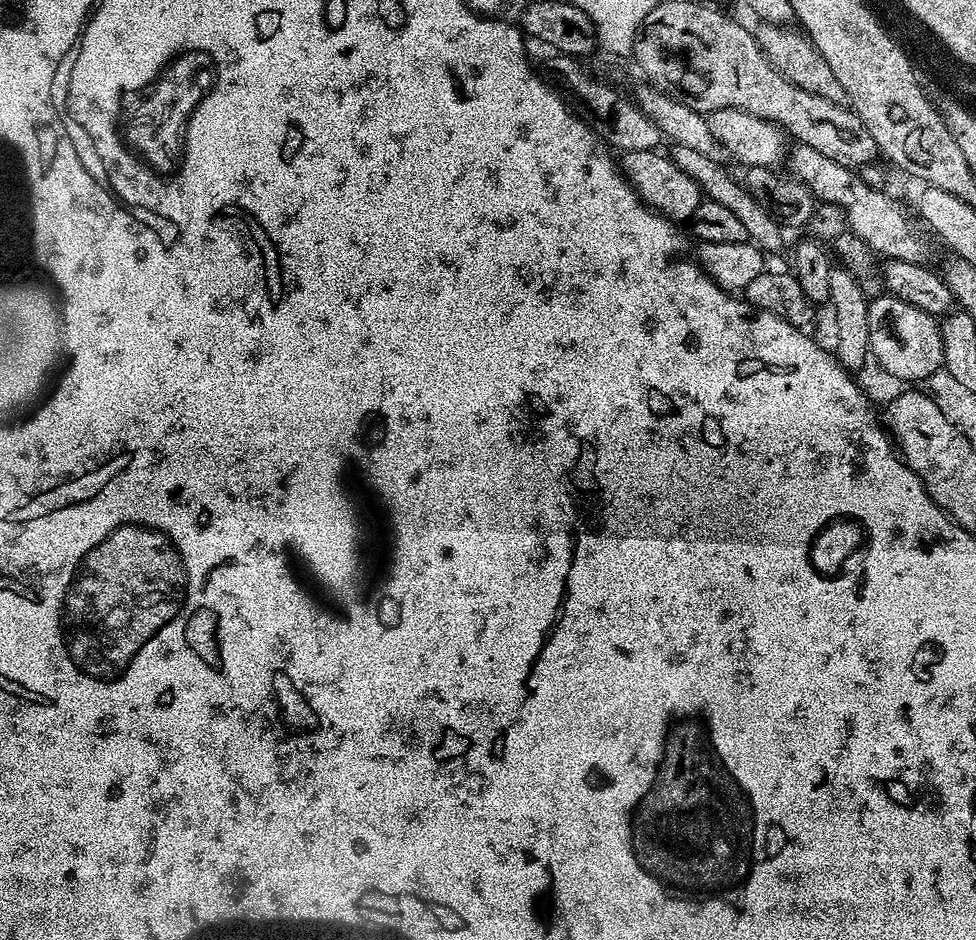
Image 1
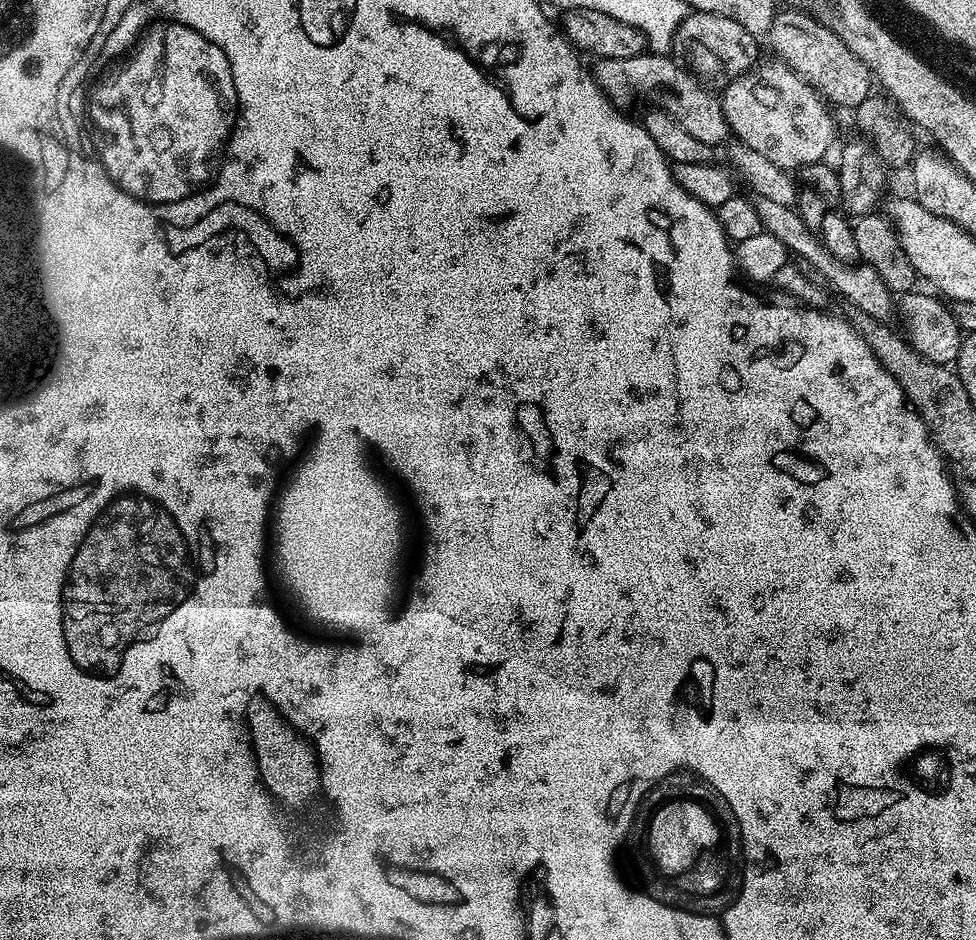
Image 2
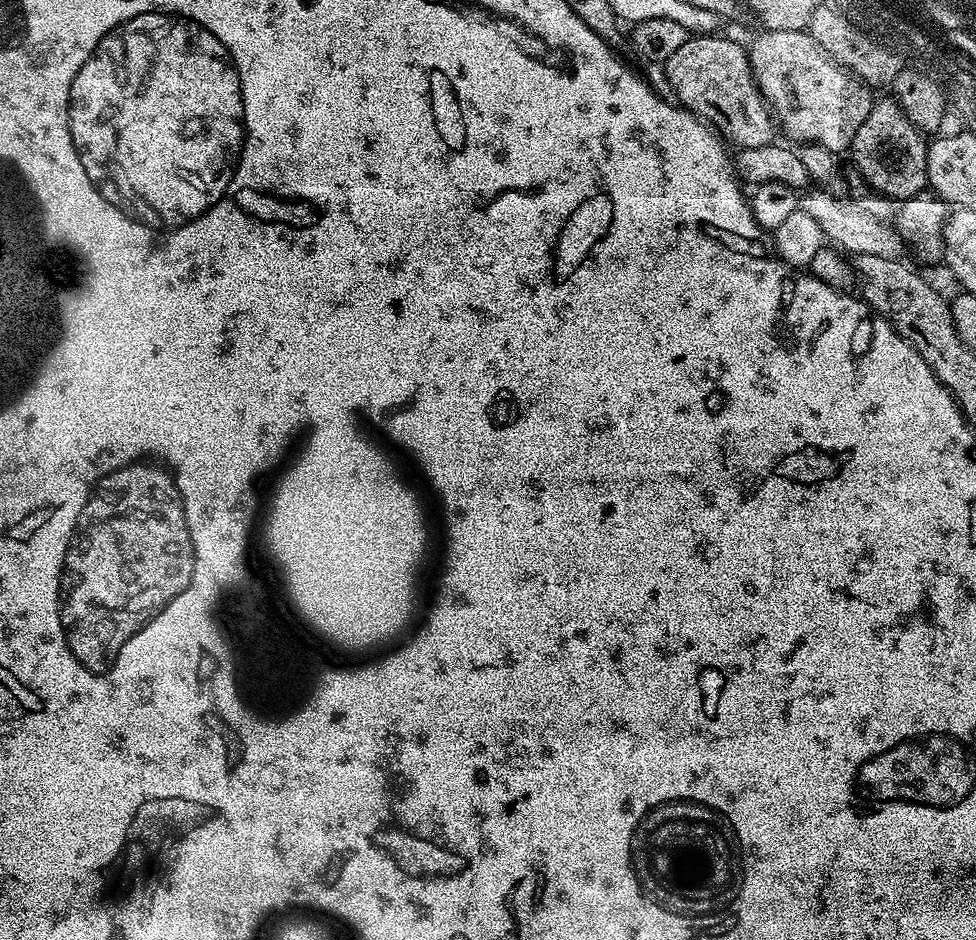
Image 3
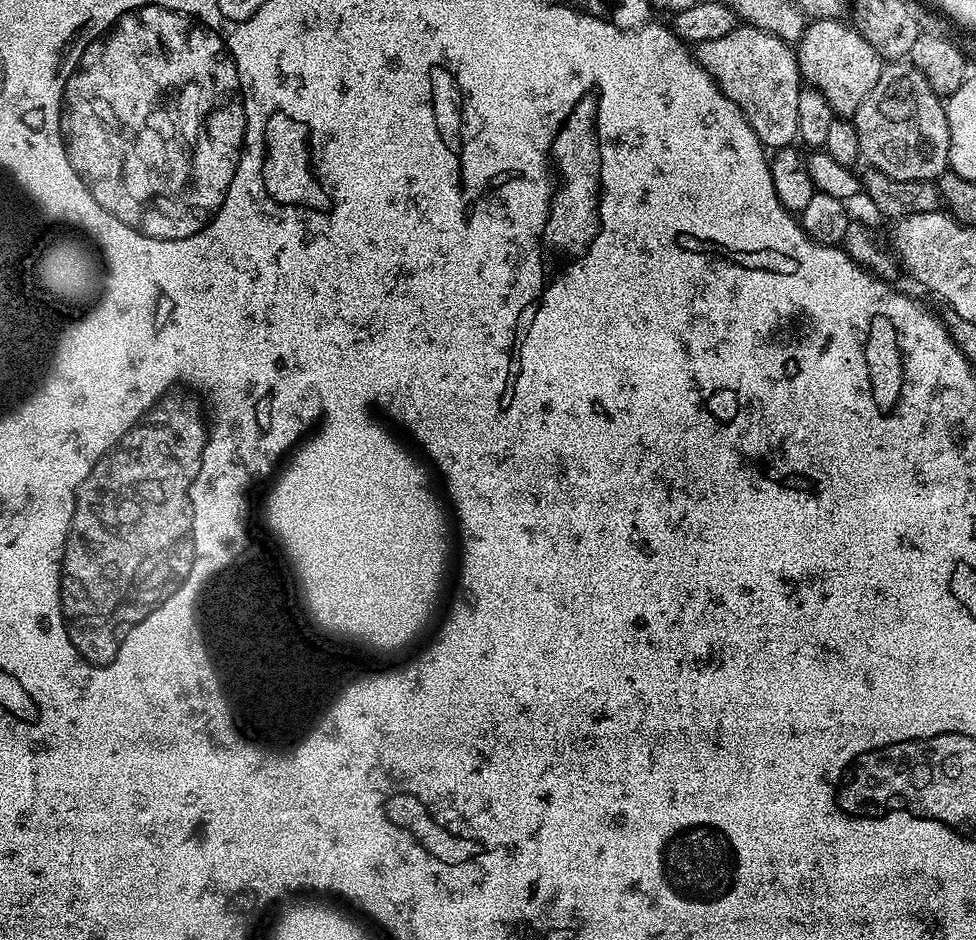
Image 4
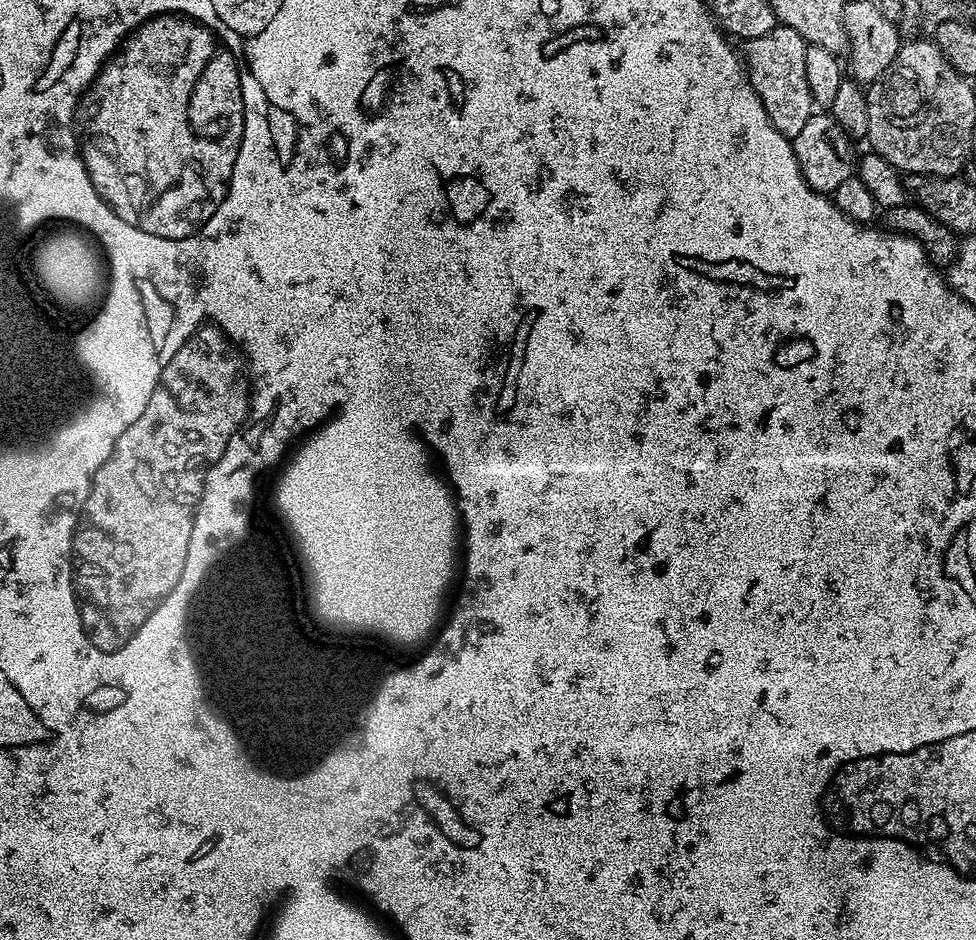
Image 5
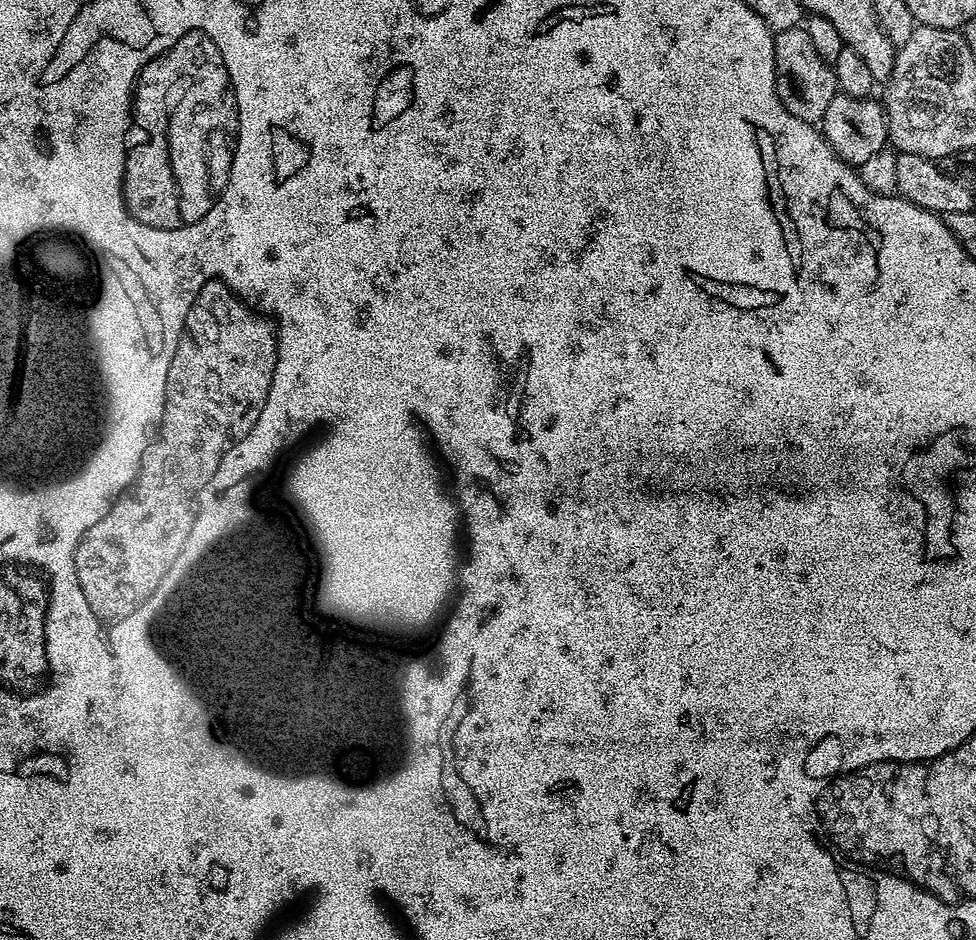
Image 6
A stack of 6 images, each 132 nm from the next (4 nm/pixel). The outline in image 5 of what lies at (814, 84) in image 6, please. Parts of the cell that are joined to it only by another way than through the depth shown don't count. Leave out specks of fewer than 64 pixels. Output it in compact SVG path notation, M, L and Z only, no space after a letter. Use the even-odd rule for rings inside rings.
M778 26L762 38L747 41L742 48L748 81L754 86L770 122L789 138L798 134L814 114L810 85L806 82L806 50L802 34L793 28Z

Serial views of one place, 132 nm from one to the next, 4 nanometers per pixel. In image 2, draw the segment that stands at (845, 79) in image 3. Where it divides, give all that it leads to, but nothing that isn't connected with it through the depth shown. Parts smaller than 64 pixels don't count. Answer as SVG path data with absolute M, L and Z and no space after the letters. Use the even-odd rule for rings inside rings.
M761 59L738 79L723 85L724 116L731 135L750 146L750 150L758 150L758 154L770 158L779 168L799 170L808 164L821 163L836 140L833 109L787 62L771 59Z

